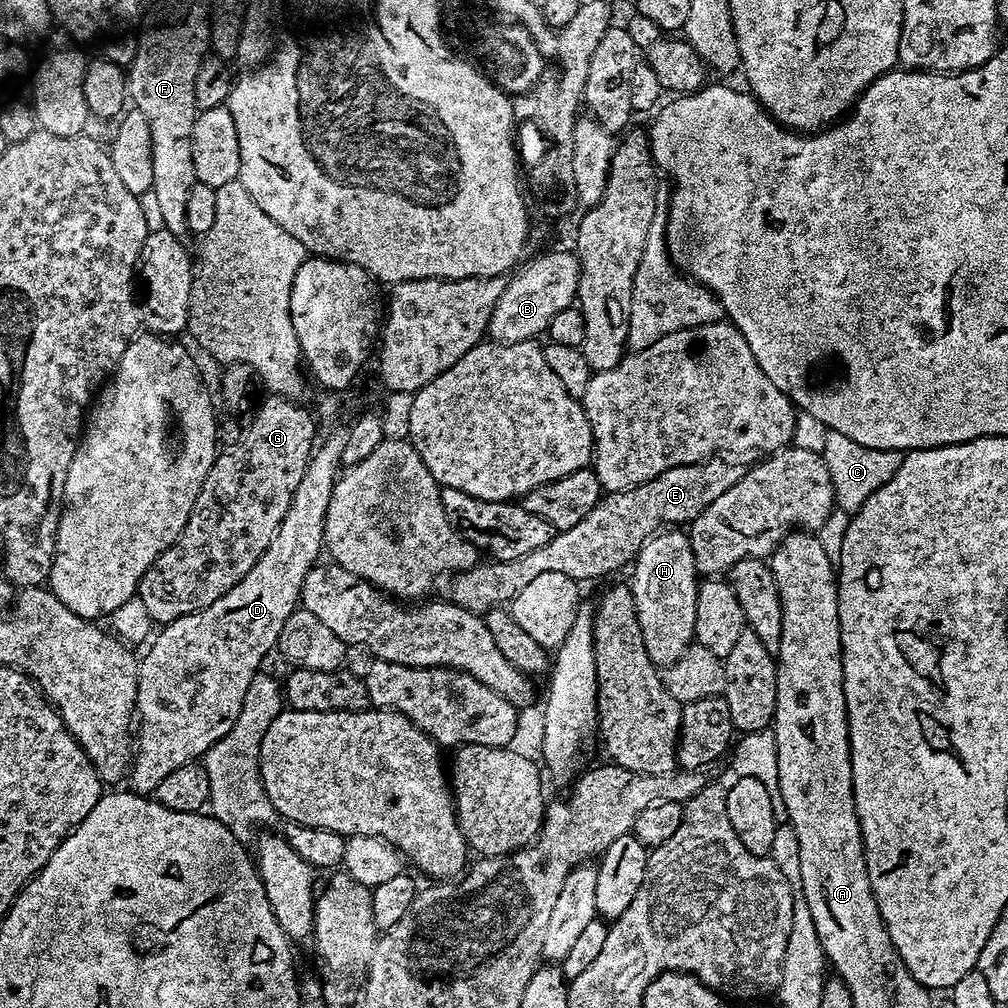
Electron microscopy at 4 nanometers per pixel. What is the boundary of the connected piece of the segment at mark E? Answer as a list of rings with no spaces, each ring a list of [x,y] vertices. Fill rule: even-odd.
[[[715,456],[702,463],[683,464],[671,467],[662,474],[650,479],[649,482],[640,483],[624,491],[603,493],[594,509],[582,518],[581,522],[572,526],[569,530],[553,533],[545,546],[532,550],[520,558],[508,560],[486,560],[486,563],[478,562],[474,567],[464,572],[453,573],[447,580],[446,594],[447,603],[462,606],[476,615],[487,615],[493,608],[509,603],[516,594],[525,588],[535,577],[543,572],[561,572],[574,581],[584,582],[592,578],[598,578],[604,574],[614,572],[622,567],[625,568],[634,560],[647,539],[663,528],[669,526],[682,526],[696,520],[698,514],[710,506],[715,499],[726,490],[741,480],[743,473],[734,464],[724,462],[723,457]]]

